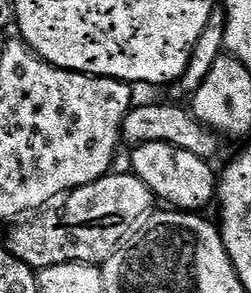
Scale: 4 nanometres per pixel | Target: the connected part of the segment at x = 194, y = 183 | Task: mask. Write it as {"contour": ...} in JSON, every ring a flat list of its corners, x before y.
{"contour":[[141,142,132,154,131,173,141,178,153,192,169,207,180,212,200,212,208,201,218,194,218,174,212,171,212,162,199,158,194,152,186,152,168,142]]}

